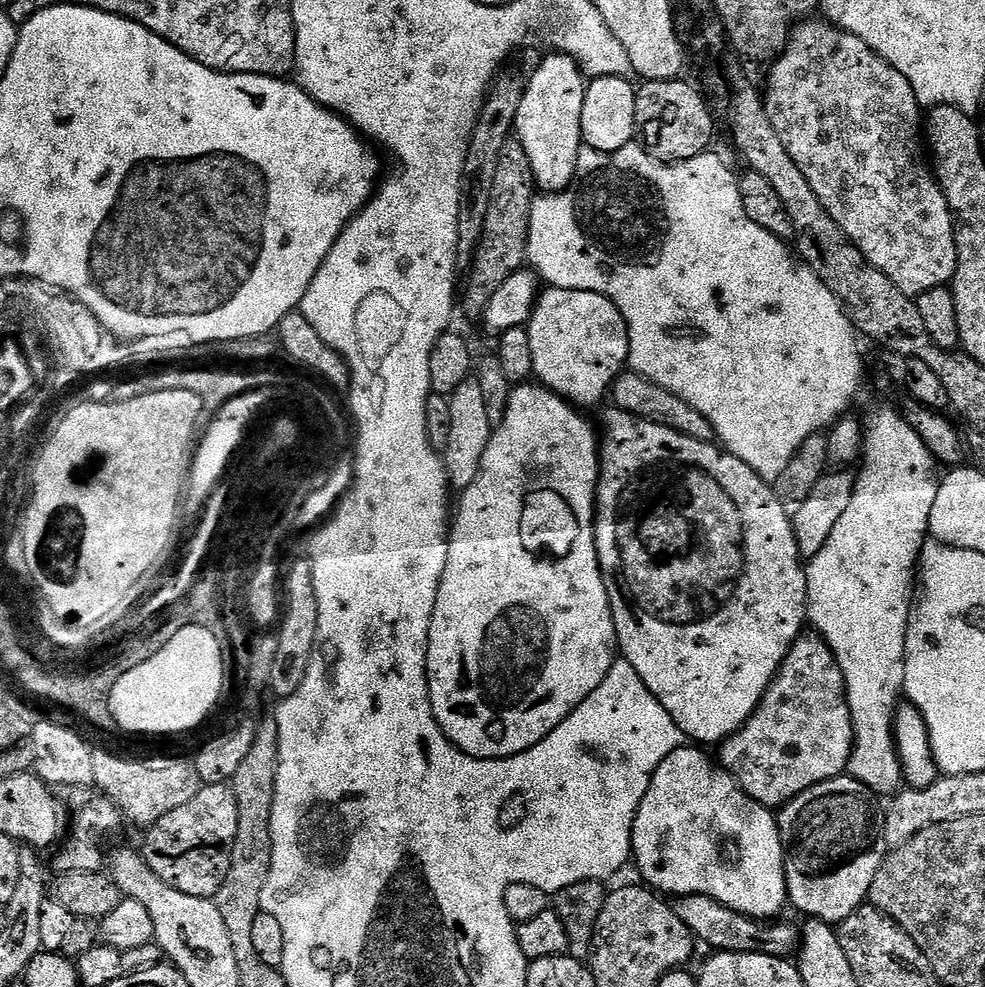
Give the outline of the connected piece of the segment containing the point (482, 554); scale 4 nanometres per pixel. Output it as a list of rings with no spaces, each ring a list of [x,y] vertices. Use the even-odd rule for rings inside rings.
[[[525,382],[519,386],[513,387],[512,396],[508,400],[508,409],[504,411],[504,417],[498,421],[493,427],[492,437],[486,446],[486,454],[482,454],[482,462],[478,474],[474,478],[474,482],[470,482],[470,486],[463,489],[460,500],[460,509],[455,509],[454,519],[450,524],[450,535],[448,537],[448,557],[446,558],[446,570],[442,574],[442,582],[438,586],[438,598],[434,602],[434,614],[430,618],[430,630],[428,631],[428,697],[432,703],[432,712],[436,715],[436,721],[440,723],[440,729],[443,730],[448,741],[455,748],[465,752],[468,756],[473,756],[476,760],[501,760],[502,758],[510,758],[514,754],[522,754],[526,750],[530,750],[530,746],[534,746],[538,742],[542,742],[542,738],[546,738],[546,734],[550,734],[550,730],[554,730],[559,726],[564,719],[570,715],[574,709],[582,702],[586,702],[586,698],[590,698],[590,694],[594,694],[594,690],[598,690],[598,686],[602,686],[602,678],[606,678],[606,674],[612,668],[612,661],[617,659],[618,645],[616,642],[616,627],[612,621],[612,607],[608,601],[608,591],[604,585],[604,576],[600,573],[600,563],[598,562],[598,554],[596,553],[596,529],[594,527],[594,513],[596,510],[596,481],[599,475],[600,456],[598,455],[598,432],[588,425],[588,420],[583,411],[577,410],[568,401],[557,396],[556,393],[548,391],[547,388],[536,382]]]

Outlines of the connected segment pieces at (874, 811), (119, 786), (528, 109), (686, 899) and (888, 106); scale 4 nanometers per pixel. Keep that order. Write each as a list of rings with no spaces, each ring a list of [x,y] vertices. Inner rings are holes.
[[[850,775],[835,776],[833,780],[810,786],[798,798],[785,804],[778,812],[782,850],[784,851],[784,877],[788,887],[788,904],[796,907],[804,918],[821,920],[839,926],[854,910],[868,900],[868,891],[874,874],[882,866],[890,849],[884,841],[884,814],[881,797]]]
[[[93,751],[94,758],[94,778],[95,787],[103,795],[108,797],[114,806],[118,806],[120,815],[124,817],[129,825],[137,824],[141,830],[147,830],[153,824],[157,824],[170,810],[178,810],[178,806],[186,806],[194,794],[202,787],[198,774],[196,773],[195,763],[184,760],[123,760],[120,756],[115,756],[112,752]]]
[[[548,54],[548,57],[527,77],[522,94],[522,106],[518,106],[515,135],[522,150],[526,150],[526,158],[530,158],[530,170],[535,187],[540,190],[563,190],[573,183],[576,177],[576,159],[582,147],[582,102],[586,77],[569,56]]]
[[[677,896],[674,900],[675,914],[682,919],[693,936],[708,943],[719,952],[764,953],[767,956],[789,957],[798,946],[798,930],[783,920],[759,921],[727,908],[709,896]]]
[[[809,18],[796,25],[792,30],[792,36],[788,39],[788,45],[784,48],[781,56],[776,57],[771,65],[772,73],[768,76],[768,92],[763,97],[766,110],[770,114],[770,122],[774,122],[774,130],[778,130],[778,138],[782,138],[782,146],[786,146],[786,151],[794,162],[798,162],[798,170],[806,174],[806,182],[810,182],[814,194],[822,202],[824,209],[838,222],[838,226],[845,232],[851,240],[852,245],[869,260],[902,294],[910,297],[921,296],[924,292],[929,292],[935,288],[943,288],[955,277],[958,254],[956,253],[956,243],[954,242],[954,230],[952,229],[952,215],[948,209],[948,200],[944,197],[944,192],[934,175],[933,169],[924,161],[925,149],[922,147],[922,109],[916,100],[914,90],[894,66],[890,66],[862,38],[854,34],[845,32],[843,28],[829,24],[827,19]]]

